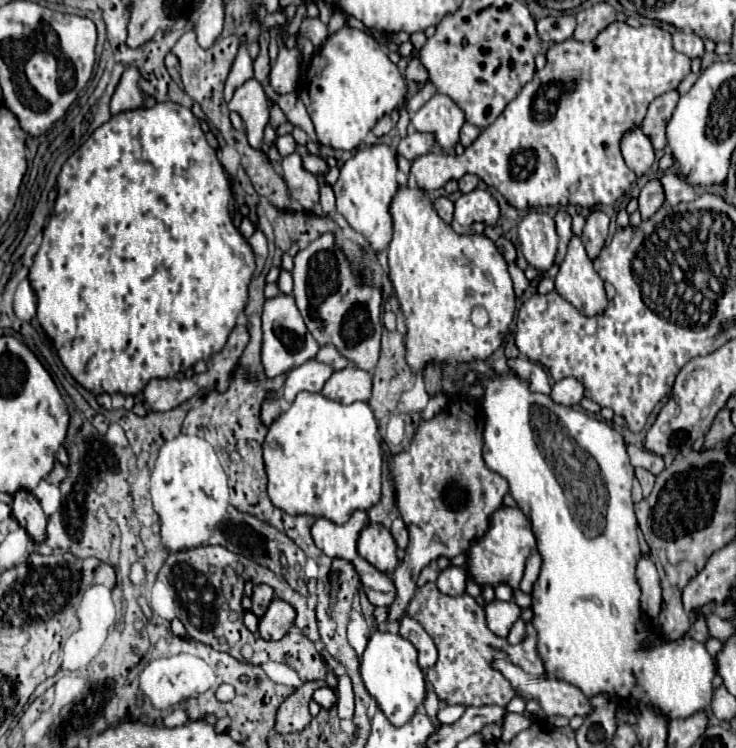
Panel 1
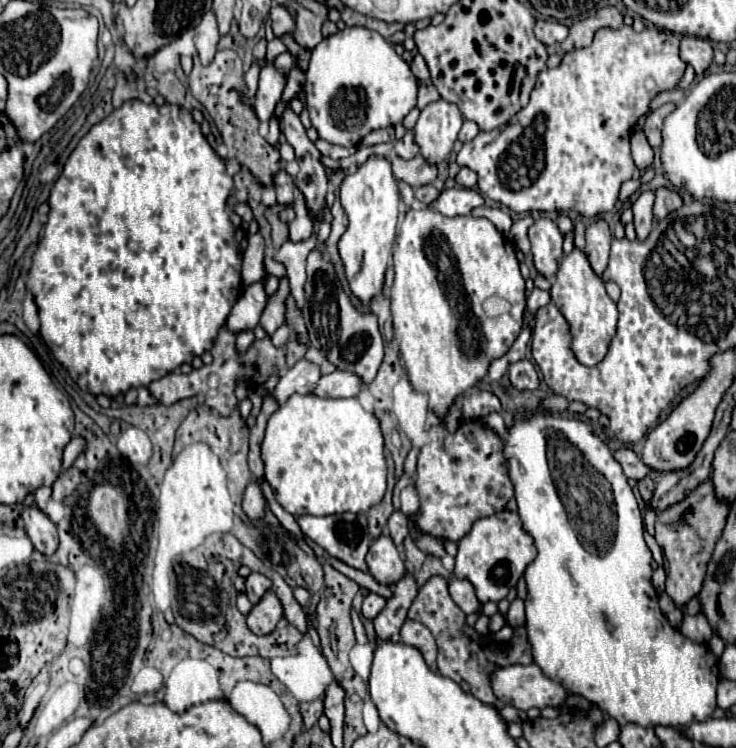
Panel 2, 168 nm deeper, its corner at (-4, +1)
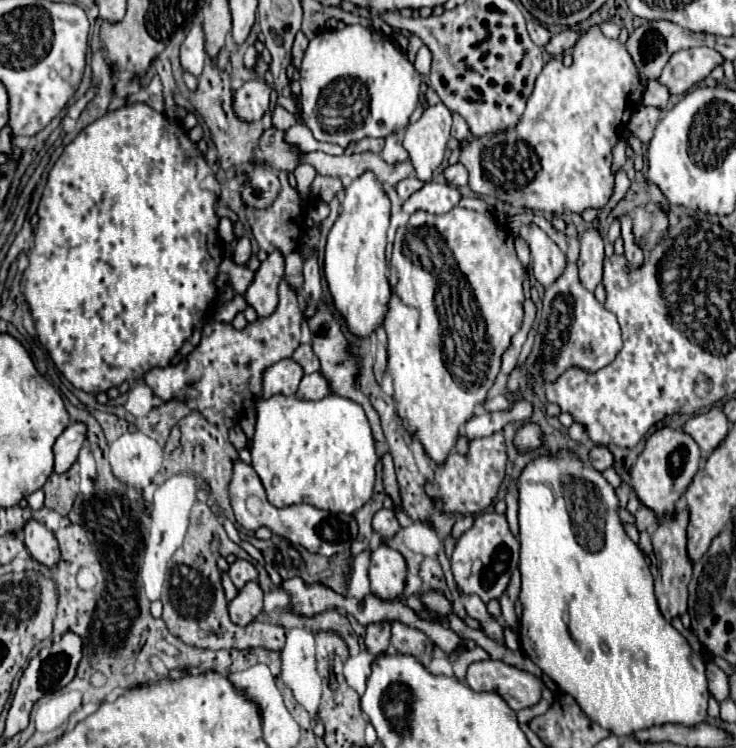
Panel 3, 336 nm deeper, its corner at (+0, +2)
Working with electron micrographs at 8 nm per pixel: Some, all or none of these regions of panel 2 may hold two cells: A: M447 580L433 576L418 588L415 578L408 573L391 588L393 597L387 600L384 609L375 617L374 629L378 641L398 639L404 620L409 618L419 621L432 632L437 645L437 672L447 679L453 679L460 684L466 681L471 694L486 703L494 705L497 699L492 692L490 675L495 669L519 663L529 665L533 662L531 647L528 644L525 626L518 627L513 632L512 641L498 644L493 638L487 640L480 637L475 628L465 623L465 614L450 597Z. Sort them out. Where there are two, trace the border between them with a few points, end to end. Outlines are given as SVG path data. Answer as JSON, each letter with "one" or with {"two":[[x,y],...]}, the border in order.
{"A":{"two":[[419,588],[407,611],[407,617]]}}

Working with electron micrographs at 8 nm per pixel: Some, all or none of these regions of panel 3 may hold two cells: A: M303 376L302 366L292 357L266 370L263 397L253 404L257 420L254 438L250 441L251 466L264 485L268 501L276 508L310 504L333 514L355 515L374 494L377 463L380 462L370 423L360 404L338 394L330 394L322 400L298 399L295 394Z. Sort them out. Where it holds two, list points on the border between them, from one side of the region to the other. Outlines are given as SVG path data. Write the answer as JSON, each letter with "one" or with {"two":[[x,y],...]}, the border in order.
{"A":{"two":[[294,395],[276,394],[262,398]]}}

